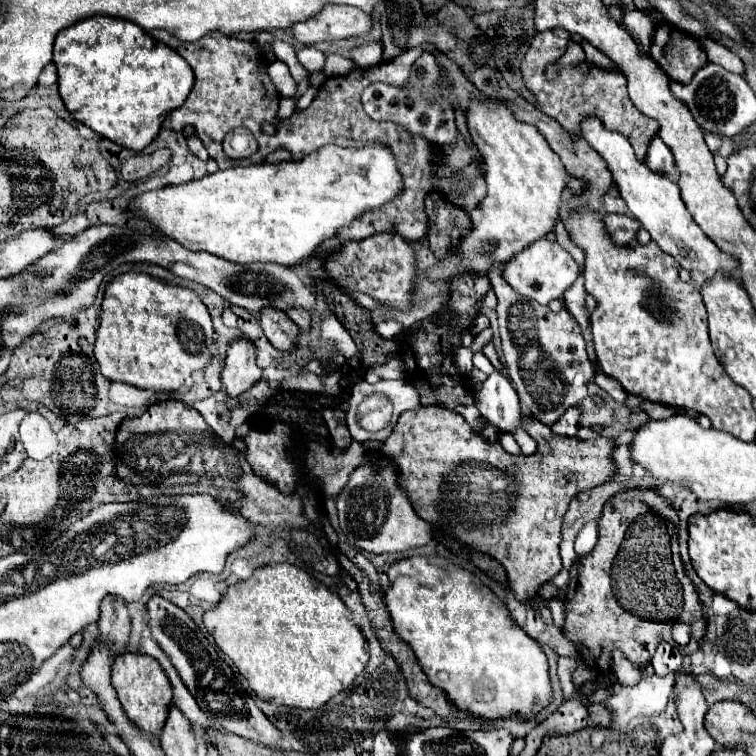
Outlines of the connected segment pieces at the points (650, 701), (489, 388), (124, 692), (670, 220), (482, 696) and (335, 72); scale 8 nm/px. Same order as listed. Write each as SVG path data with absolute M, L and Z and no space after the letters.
M674 674L668 676L644 676L634 688L620 688L614 696L610 696L604 704L612 710L614 720L612 728L620 730L626 726L630 718L652 718L666 710L674 686Z
M494 368L494 372L482 384L482 392L480 396L476 396L476 408L502 432L512 432L514 428L520 428L522 412L518 404L518 394L504 372L498 368Z
M138 652L118 654L112 664L112 686L128 718L132 718L138 728L158 736L168 718L168 706L172 706L172 684L160 662Z
M584 116L584 120L580 122L580 136L596 150L600 152L600 156L604 158L604 162L608 164L608 170L612 172L612 178L620 190L620 196L624 198L624 202L628 204L630 212L634 214L634 218L650 232L652 240L670 256L674 256L682 268L686 268L692 274L692 280L696 284L704 284L708 278L712 278L718 270L724 270L726 274L736 272L736 260L728 254L724 254L702 230L700 226L694 222L694 218L690 216L688 208L684 206L680 188L676 182L672 182L668 176L656 174L652 170L648 170L648 166L636 158L632 144L628 142L628 138L620 136L620 132L612 132L606 130L604 124L600 122L600 118L596 116Z
M412 556L396 560L388 570L390 588L384 604L392 618L392 626L404 642L408 642L426 672L428 680L444 690L448 698L462 710L478 718L504 718L512 714L534 716L552 696L548 662L542 648L510 618L504 602L484 584L476 582L470 570L442 556Z
M336 54L326 56L326 66L324 66L324 74L326 76L340 76L340 74L348 74L354 68L354 62Z

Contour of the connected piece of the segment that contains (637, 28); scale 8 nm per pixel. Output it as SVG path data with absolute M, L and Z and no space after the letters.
M632 10L632 12L624 12L624 20L622 22L630 32L634 32L640 38L644 50L648 52L650 44L652 44L654 26L656 26L654 18L644 10Z

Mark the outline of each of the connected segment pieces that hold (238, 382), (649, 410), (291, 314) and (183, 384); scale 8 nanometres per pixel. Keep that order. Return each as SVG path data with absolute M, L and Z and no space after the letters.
M236 338L228 346L222 384L228 396L240 396L256 380L260 380L262 370L256 364L256 346L248 338Z
M648 402L648 404L642 404L642 410L654 420L654 418L658 418L658 420L664 420L664 418L670 418L670 416L674 416L678 410L674 410L674 408L668 408L668 406L662 406L662 404L652 404L652 402Z
M286 310L286 314L290 320L294 320L304 330L310 326L310 314L306 310Z
M126 272L106 284L100 328L96 332L94 358L100 366L100 372L112 382L124 382L154 392L176 392L190 388L192 372L202 370L210 362L212 336L214 328L206 304L192 290L166 284L142 272Z

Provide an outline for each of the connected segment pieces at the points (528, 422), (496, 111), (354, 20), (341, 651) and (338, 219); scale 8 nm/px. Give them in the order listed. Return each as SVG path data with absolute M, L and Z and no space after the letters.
M420 406L400 414L398 424L382 444L380 454L400 466L406 480L406 494L420 518L424 518L432 528L456 538L460 544L498 560L508 572L514 598L520 598L520 602L532 602L538 588L562 570L558 552L560 526L570 500L580 490L608 482L616 472L616 464L610 458L610 438L600 436L596 440L578 440L558 436L528 412L524 412L522 428L538 442L538 450L532 456L514 456L498 448L498 444L486 442L482 434L476 434L468 422L464 422L460 414L448 408Z
M486 94L470 98L466 120L470 136L484 158L488 194L478 208L470 212L474 228L468 236L460 238L456 246L460 260L438 262L436 268L430 270L432 278L448 280L458 272L482 274L494 260L508 262L514 254L552 230L558 220L560 192L566 186L574 192L584 188L582 180L568 176L558 154L554 154L548 142L544 142L544 136L534 126L516 122L516 118L512 118L512 108L502 102L496 102Z
M328 4L316 18L292 24L292 34L302 44L318 44L340 40L344 36L358 36L360 32L368 32L370 24L370 16L354 6Z
M274 564L274 566L262 566L256 568L254 574L248 580L236 582L232 586L228 586L228 590L222 594L220 602L206 610L204 614L204 626L206 630L214 636L214 642L218 644L218 648L232 658L232 662L236 664L238 672L248 680L250 688L258 694L258 698L268 700L272 704L278 706L290 706L290 708L304 708L304 710L316 710L320 706L324 706L328 700L332 700L338 692L342 692L346 686L350 686L354 682L354 678L364 670L366 662L368 662L368 646L366 646L366 638L362 634L362 630L354 624L352 620L352 612L346 608L346 604L340 600L340 596L336 592L332 592L328 586L324 586L320 580L312 578L308 572L304 572L298 566L292 564Z
M374 142L362 148L340 148L330 144L296 162L290 160L280 164L264 162L238 166L218 170L188 184L144 192L132 202L132 208L136 208L140 216L154 222L164 236L174 238L190 250L206 250L238 264L276 262L280 266L294 266L296 262L314 256L322 242L336 238L340 228L352 224L364 212L376 210L398 198L404 192L402 182L404 180L396 166L396 158L386 144Z

